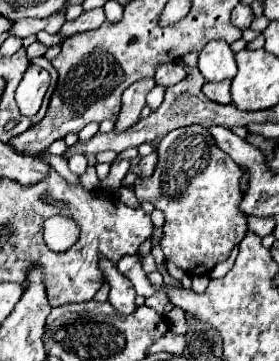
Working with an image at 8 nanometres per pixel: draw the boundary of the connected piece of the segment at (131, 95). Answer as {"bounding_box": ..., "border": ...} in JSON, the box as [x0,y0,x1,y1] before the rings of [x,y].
{"bounding_box":[116,78,156,130],"border":[[[140,78],[122,94],[122,112],[116,120],[116,130],[126,130],[140,120],[140,110],[146,104],[146,94],[156,86],[154,78]]]}

